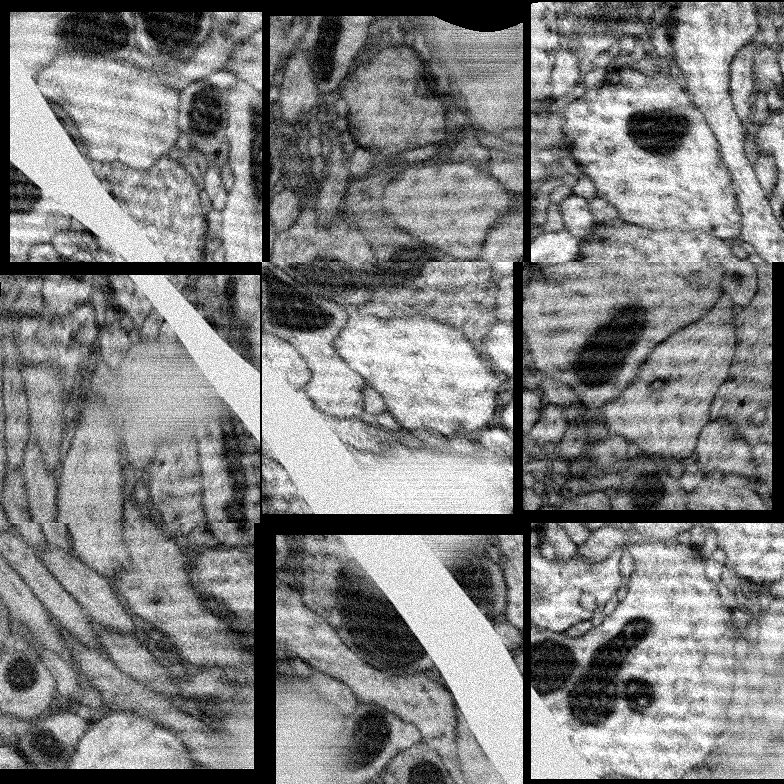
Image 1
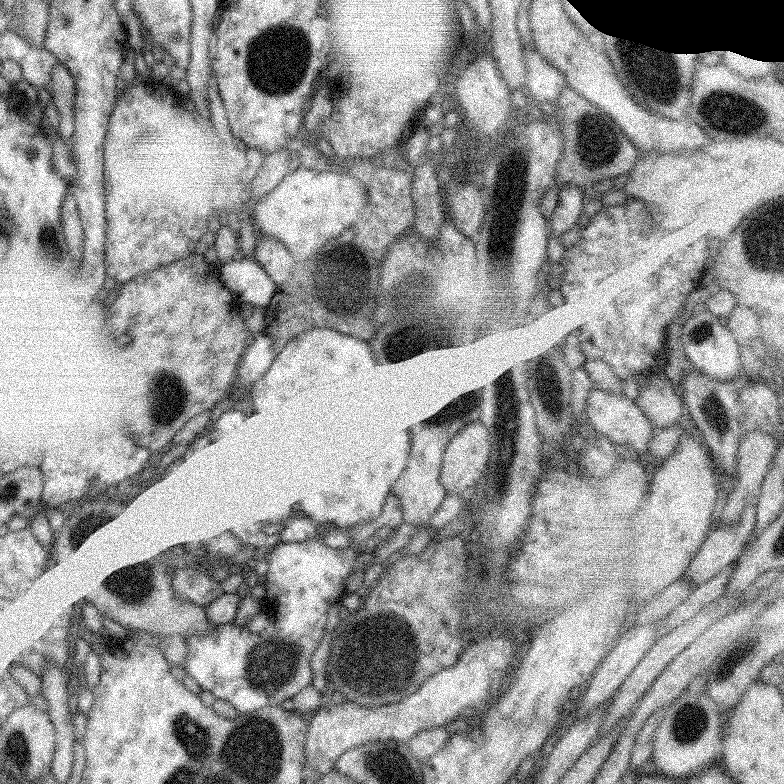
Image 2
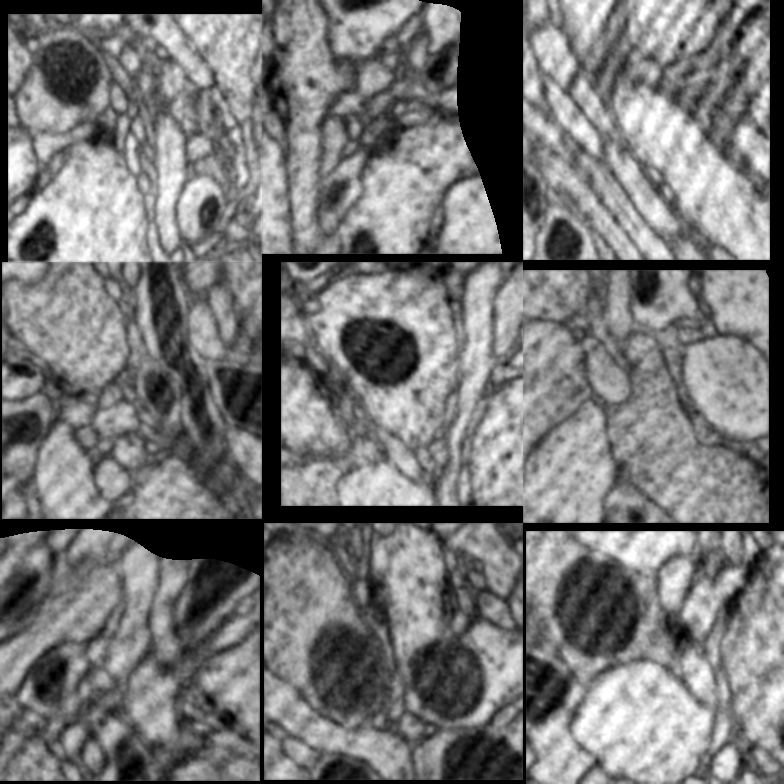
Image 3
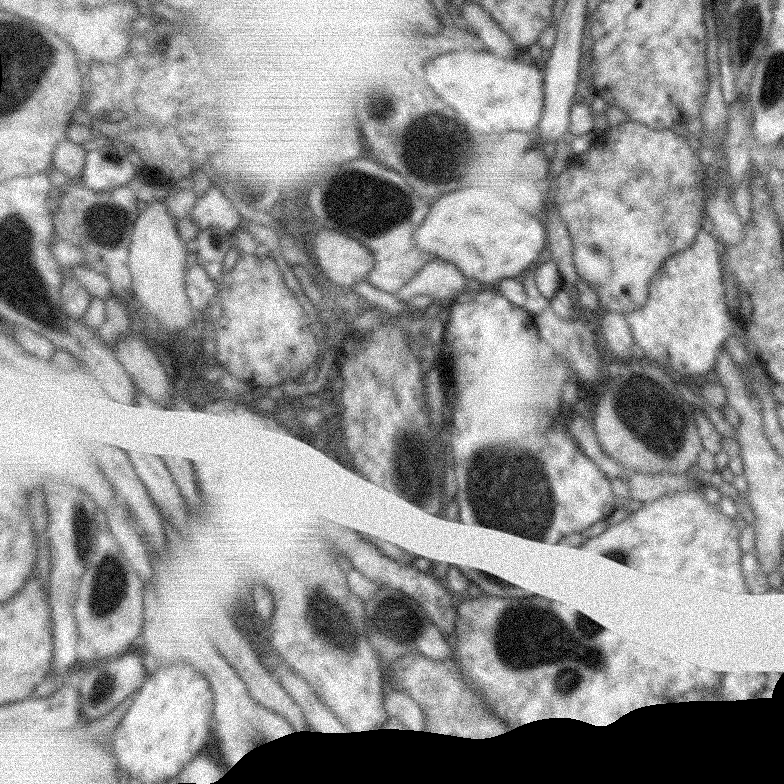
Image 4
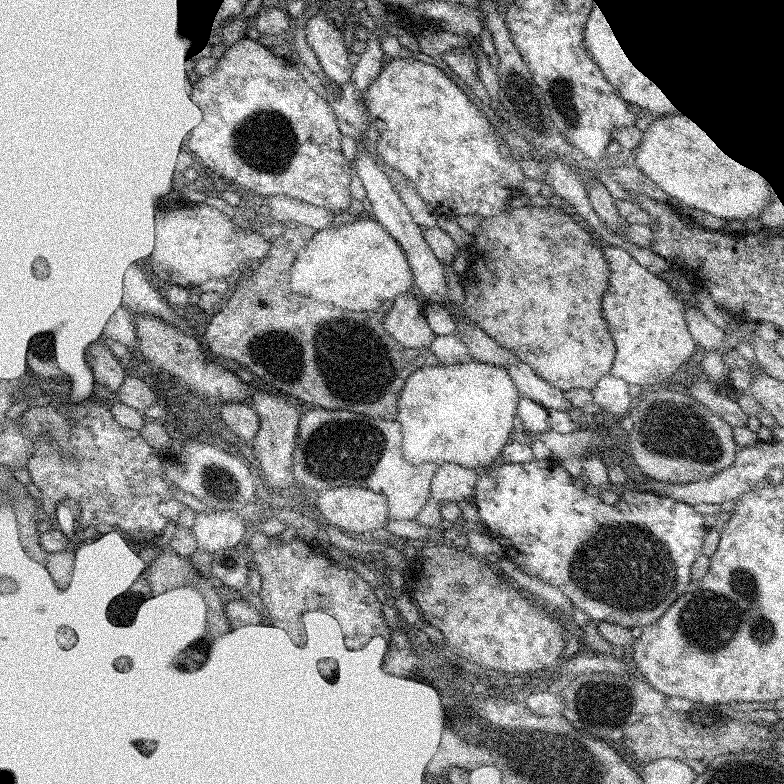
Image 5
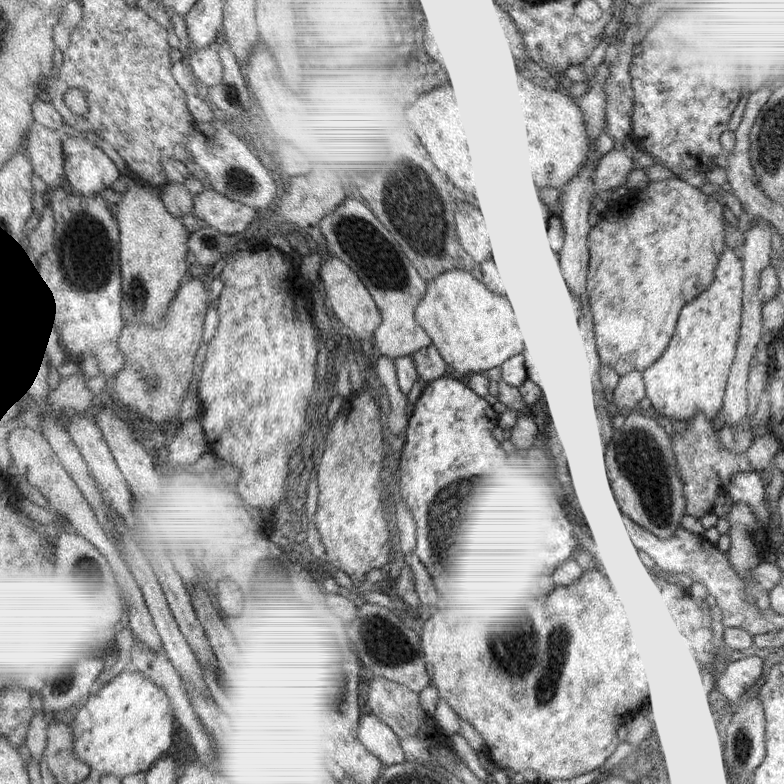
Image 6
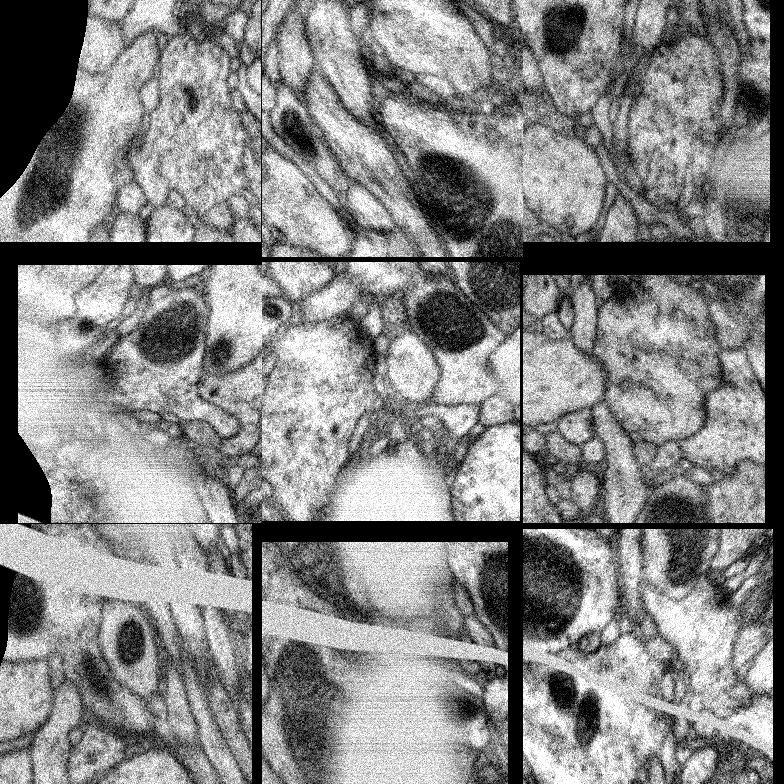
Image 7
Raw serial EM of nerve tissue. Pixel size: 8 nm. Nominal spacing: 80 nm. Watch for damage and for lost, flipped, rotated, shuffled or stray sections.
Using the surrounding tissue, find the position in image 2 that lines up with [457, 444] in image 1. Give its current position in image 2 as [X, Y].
[334, 540]

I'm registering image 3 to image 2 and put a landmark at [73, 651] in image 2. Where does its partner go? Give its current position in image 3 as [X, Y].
[147, 131]

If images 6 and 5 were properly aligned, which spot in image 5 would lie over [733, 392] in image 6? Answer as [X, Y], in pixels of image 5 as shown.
[693, 321]

